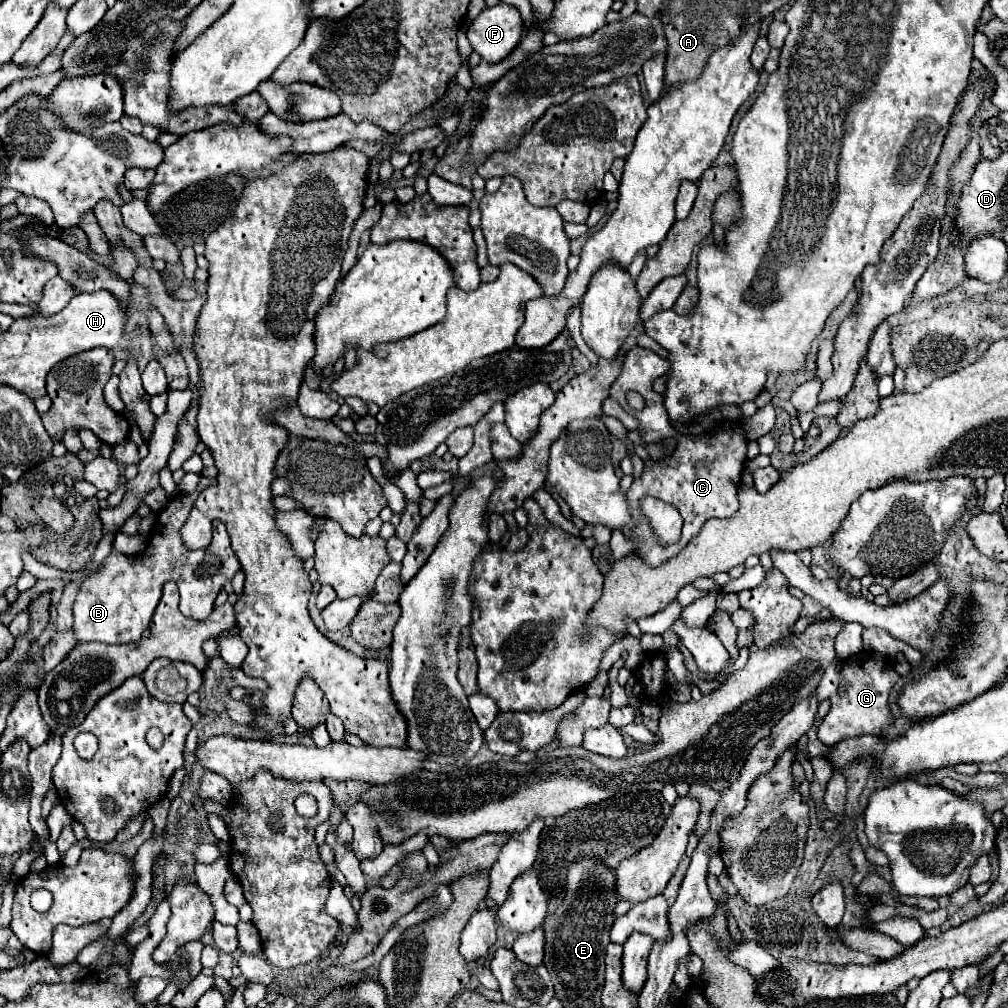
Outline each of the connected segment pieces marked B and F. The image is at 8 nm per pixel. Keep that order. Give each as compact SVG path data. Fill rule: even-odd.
M200 478L196 492L176 494L158 514L148 541L148 548L138 556L124 556L116 550L102 566L82 582L74 602L74 634L78 642L128 644L140 640L160 602L162 586L174 580L180 588L180 612L192 620L206 620L214 610L214 598L226 582L240 570L240 562L230 546L228 530L222 520L214 520L214 538L208 550L188 550L180 540L180 528L186 522L198 494L216 484L214 478Z
M496 4L480 12L470 24L466 36L470 46L486 62L500 62L506 58L522 40L524 24L520 12L508 4Z

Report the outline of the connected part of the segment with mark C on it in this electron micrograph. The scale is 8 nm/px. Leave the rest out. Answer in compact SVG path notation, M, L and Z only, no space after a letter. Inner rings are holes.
M738 422L724 424L724 428L704 434L704 436L682 436L678 438L678 448L668 460L646 464L644 474L632 482L626 498L630 506L630 514L634 518L634 528L622 530L624 536L636 542L634 554L650 567L658 567L663 562L676 556L690 538L702 528L702 524L710 518L724 518L732 516L738 510L738 488L740 488L740 474L746 462L748 444L744 440L742 428ZM654 496L678 508L682 516L682 538L672 546L658 546L646 518L640 512L640 498Z

